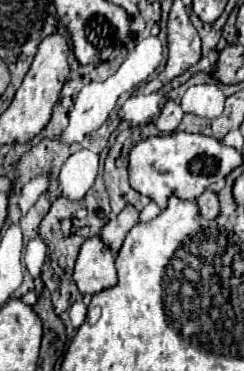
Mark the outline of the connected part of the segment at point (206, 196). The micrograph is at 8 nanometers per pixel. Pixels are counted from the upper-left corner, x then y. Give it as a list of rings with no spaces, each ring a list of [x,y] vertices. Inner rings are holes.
[[[205,191],[199,199],[197,199],[197,205],[199,205],[199,211],[205,219],[215,219],[219,215],[219,197],[217,193],[213,191]]]

